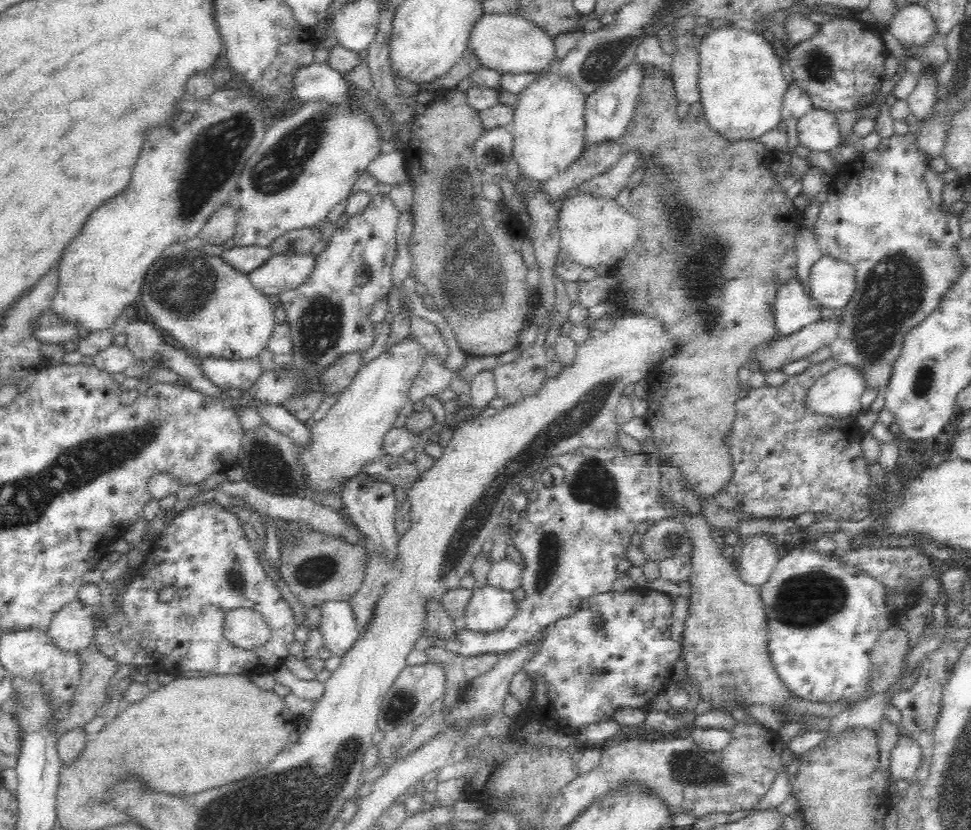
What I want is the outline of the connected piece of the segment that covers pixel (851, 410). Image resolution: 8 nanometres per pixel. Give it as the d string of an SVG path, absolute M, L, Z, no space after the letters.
M838 365L812 383L804 395L803 408L826 417L861 420L860 397L866 390L863 380L853 367Z

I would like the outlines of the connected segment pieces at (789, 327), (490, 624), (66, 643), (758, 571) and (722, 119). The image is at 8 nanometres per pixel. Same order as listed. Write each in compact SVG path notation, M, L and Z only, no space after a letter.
M790 276L776 290L772 312L778 335L789 335L805 326L823 320L823 307L808 294L808 287L800 277Z
M486 582L480 588L471 590L471 597L463 616L465 626L478 631L493 631L502 628L514 616L517 611L516 598L511 590L490 585Z
M72 599L51 618L48 633L52 641L70 651L88 650L94 634L96 607Z
M758 534L745 538L736 569L742 582L756 587L768 582L782 553L781 547L776 545L777 540Z
M727 25L705 34L699 48L699 103L710 128L732 142L758 141L777 128L782 122L782 98L787 83L780 71L782 62L767 35Z

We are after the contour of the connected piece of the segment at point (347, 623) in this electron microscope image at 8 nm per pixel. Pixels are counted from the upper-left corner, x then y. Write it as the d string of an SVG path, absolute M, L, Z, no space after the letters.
M330 601L319 606L324 632L323 645L334 657L344 656L362 636L349 602Z

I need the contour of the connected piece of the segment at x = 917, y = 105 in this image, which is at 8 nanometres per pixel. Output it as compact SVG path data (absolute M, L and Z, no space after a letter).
M932 68L928 74L923 74L918 79L914 90L911 90L907 96L909 112L916 116L919 125L936 114L934 110L938 104L938 97L936 97L938 88L940 83L936 79L935 68Z

